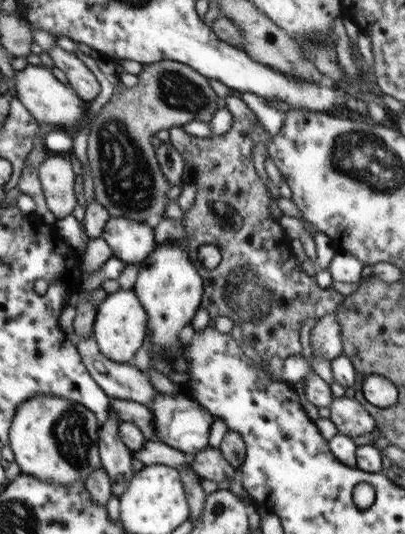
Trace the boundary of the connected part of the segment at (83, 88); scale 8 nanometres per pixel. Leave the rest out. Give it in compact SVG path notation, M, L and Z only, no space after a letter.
M59 46L45 52L53 60L55 67L67 75L69 85L83 100L89 103L99 96L101 86L95 74L81 62L77 53L66 52Z

